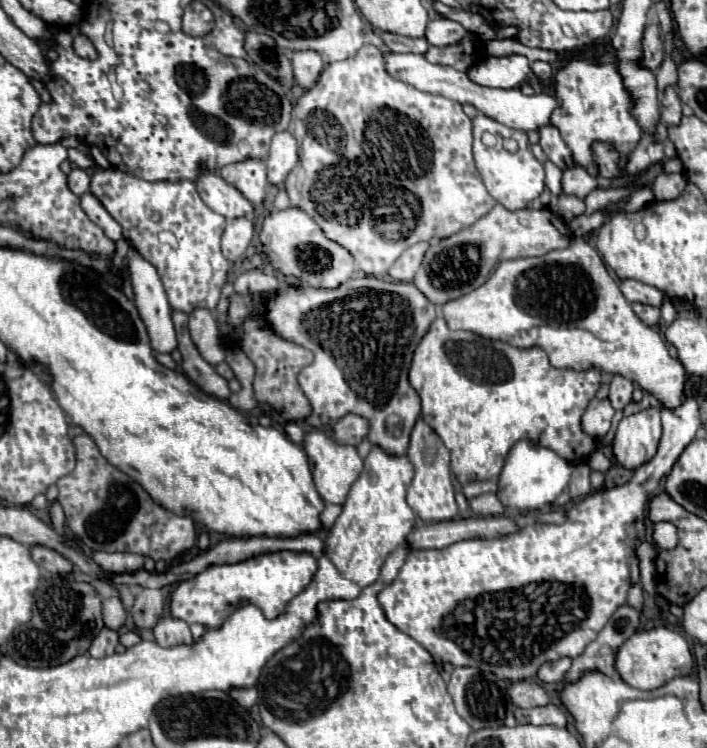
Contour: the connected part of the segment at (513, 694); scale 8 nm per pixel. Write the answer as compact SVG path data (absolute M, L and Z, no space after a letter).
M514 682L510 686L510 698L520 708L534 708L534 706L546 706L550 704L550 696L544 692L544 688L538 682Z

